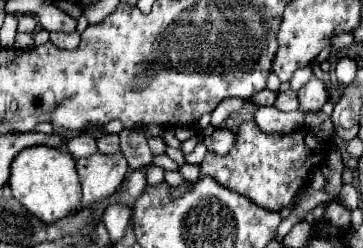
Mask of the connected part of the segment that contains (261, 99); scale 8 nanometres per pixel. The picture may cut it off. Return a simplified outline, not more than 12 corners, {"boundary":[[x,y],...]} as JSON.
{"boundary":[[260,90],[250,98],[258,106],[274,106],[276,92]]}

